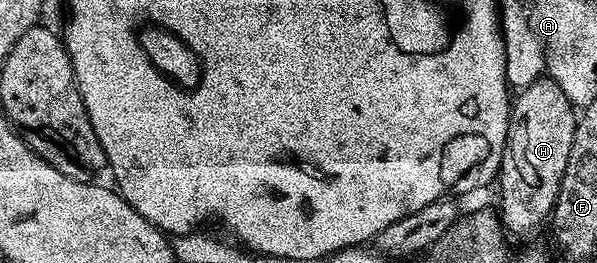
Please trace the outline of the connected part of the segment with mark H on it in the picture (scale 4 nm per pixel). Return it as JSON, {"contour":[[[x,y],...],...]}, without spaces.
{"contour":[[[540,78],[532,81],[520,93],[513,96],[510,105],[510,124],[508,137],[502,154],[502,164],[498,170],[496,188],[498,199],[502,202],[500,218],[505,234],[511,240],[530,239],[538,231],[538,226],[551,218],[560,193],[560,181],[564,181],[564,168],[568,165],[568,153],[572,153],[572,137],[576,133],[578,115],[573,103],[564,97],[564,89],[556,81]]]}

